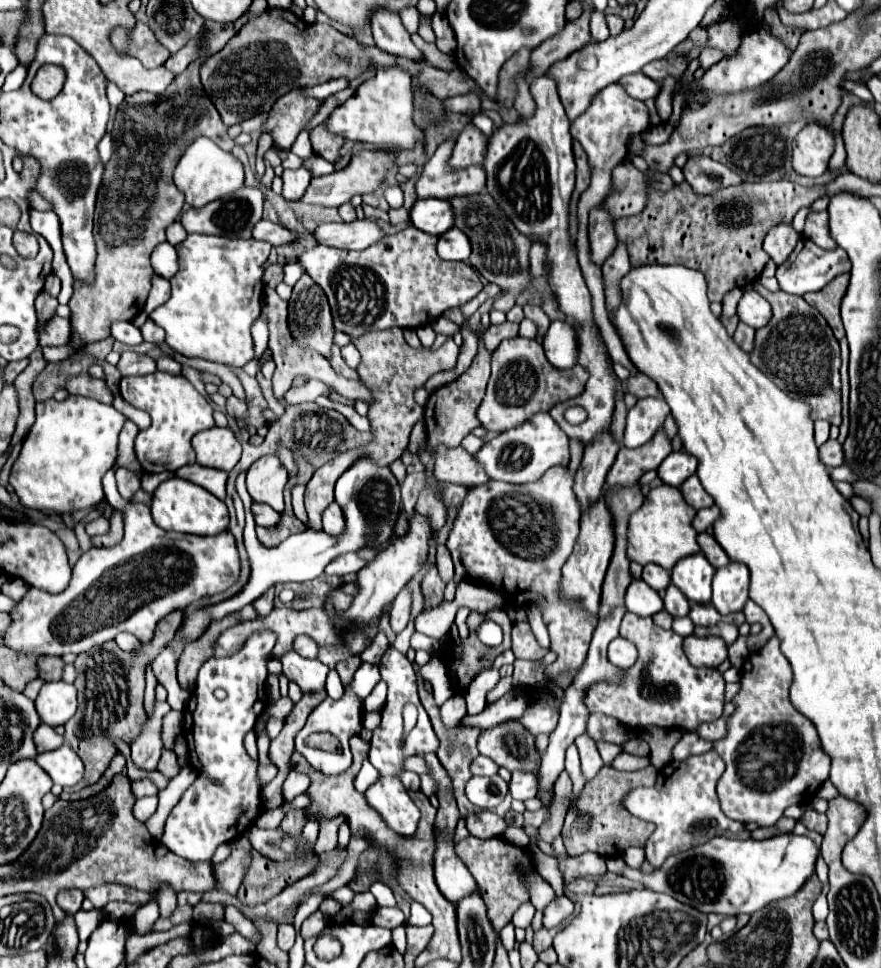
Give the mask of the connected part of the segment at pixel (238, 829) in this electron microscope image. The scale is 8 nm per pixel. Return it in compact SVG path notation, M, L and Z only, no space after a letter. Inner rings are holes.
M255 633L235 655L211 657L199 669L197 687L183 721L183 733L189 745L189 761L197 769L199 777L169 813L165 833L161 837L161 843L169 851L187 861L211 859L221 843L229 843L231 839L245 833L261 809L255 773L257 763L249 759L241 743L241 731L254 729L258 716L253 712L253 707L259 705L259 689L265 691L267 661L273 645L273 633ZM217 687L227 691L223 701L215 699L213 695ZM211 779L215 779L217 785L213 785Z

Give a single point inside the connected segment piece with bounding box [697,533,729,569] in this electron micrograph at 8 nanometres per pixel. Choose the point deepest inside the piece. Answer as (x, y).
(711, 549)

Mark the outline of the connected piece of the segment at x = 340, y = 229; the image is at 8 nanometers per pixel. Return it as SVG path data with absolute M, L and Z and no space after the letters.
M357 219L353 223L325 223L315 229L315 239L323 245L361 251L385 237L379 223L369 219Z

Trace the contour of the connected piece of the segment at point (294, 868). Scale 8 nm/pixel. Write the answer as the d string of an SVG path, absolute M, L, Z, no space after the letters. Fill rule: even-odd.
M251 849L251 865L245 873L245 881L241 883L237 897L243 905L249 907L265 903L271 897L275 897L283 887L309 875L315 863L317 863L315 855L307 857L305 861L275 863L259 855L255 849Z

